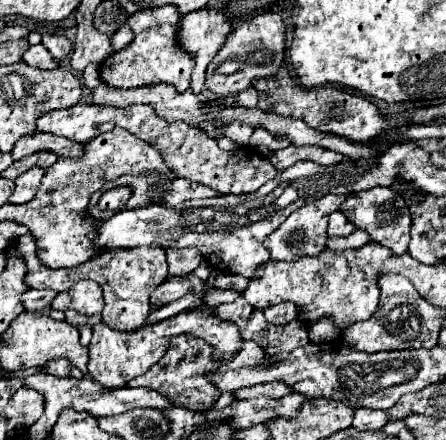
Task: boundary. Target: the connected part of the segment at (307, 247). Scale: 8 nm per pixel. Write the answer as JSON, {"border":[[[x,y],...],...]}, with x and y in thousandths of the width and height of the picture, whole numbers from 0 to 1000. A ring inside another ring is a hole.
{"border":[[[731,441],[717,455],[691,459],[682,473],[673,473],[673,482],[659,482],[655,491],[646,491],[623,523],[610,527],[610,536],[601,536],[596,555],[601,555],[601,573],[610,577],[610,591],[664,591],[673,582],[709,582],[709,573],[717,573],[717,564],[726,564],[726,545],[731,545],[731,509],[735,509],[735,491],[744,482],[753,482],[771,455],[785,441]]]}

